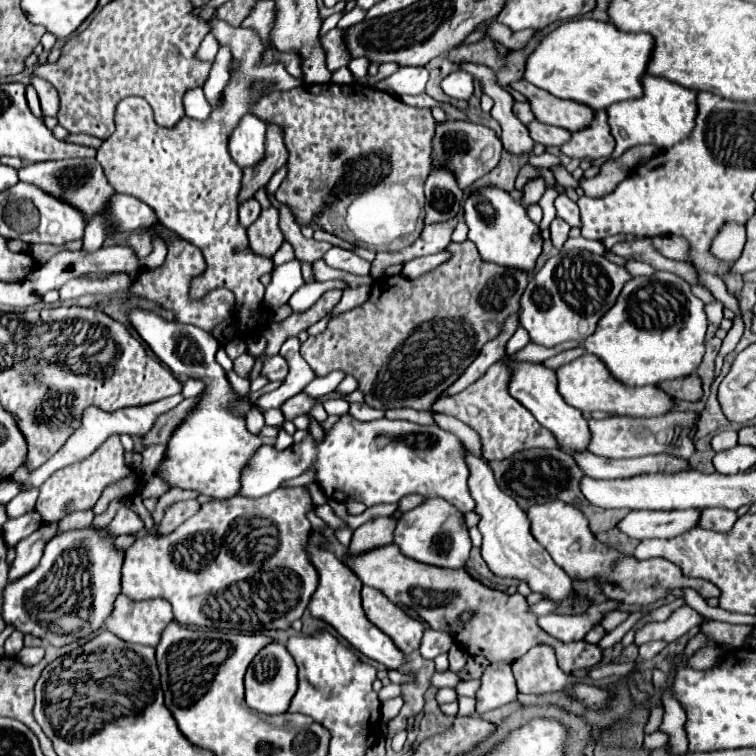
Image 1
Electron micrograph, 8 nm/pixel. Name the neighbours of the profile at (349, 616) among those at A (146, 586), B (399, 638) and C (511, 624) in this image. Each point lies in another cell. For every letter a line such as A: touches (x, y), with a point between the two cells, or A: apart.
A: touches (315, 571)
B: touches (375, 625)
C: touches (352, 571)

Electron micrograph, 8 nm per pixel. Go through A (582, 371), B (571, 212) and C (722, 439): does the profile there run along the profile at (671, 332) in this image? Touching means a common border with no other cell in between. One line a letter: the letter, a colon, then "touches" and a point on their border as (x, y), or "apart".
A: touches (613, 375)
B: apart
C: apart

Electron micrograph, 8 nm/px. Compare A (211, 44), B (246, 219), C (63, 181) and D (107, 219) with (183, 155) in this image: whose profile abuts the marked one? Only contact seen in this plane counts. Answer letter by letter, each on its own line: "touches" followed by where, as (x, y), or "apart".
A: touches (215, 38)
B: touches (239, 218)
C: touches (105, 175)
D: touches (143, 201)

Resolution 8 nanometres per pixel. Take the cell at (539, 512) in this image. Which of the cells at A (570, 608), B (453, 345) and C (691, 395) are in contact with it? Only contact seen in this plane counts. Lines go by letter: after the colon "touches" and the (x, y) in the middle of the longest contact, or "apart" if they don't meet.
A: touches (545, 548)
B: apart
C: apart

